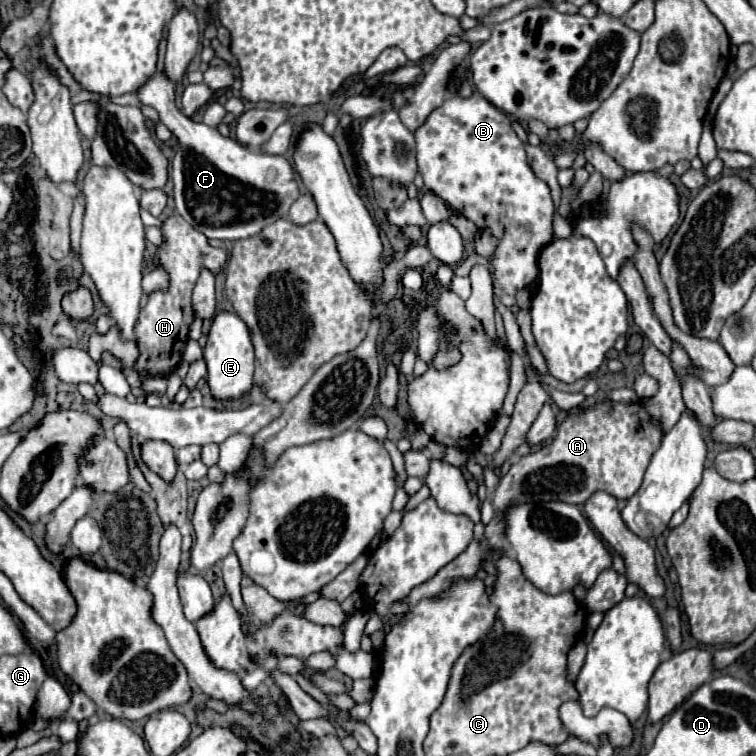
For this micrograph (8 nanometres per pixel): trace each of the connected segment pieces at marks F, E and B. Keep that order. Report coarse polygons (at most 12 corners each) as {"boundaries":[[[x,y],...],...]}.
{"boundaries":[[[153,74],[141,104],[177,138],[175,210],[207,238],[287,218],[285,156],[253,152],[175,104]],[[237,314],[213,318],[205,344],[215,400],[251,390],[253,344]],[[479,92],[415,130],[425,188],[489,230],[505,306],[553,240],[549,186]]]}

